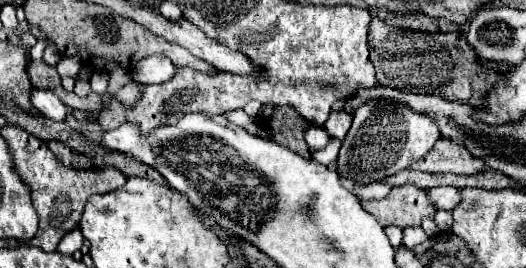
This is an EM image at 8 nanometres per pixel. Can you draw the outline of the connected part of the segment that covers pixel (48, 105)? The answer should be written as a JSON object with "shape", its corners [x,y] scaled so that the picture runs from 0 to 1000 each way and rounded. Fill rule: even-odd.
{"shape":[[[65,332],[61,340],[61,384],[80,414],[84,437],[103,444],[103,451],[125,451],[129,437],[129,399],[95,340],[84,332]]]}

